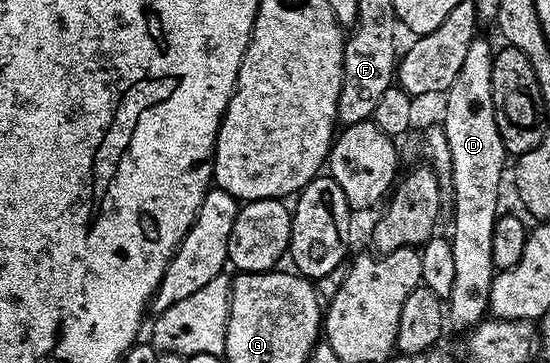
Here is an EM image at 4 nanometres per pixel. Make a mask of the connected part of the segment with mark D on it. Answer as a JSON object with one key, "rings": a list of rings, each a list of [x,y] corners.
{"rings":[[[484,36],[474,37],[471,47],[467,47],[467,56],[463,58],[463,67],[459,67],[459,75],[455,75],[455,83],[451,83],[449,92],[444,94],[445,121],[443,128],[447,135],[447,147],[451,147],[451,163],[453,164],[453,254],[455,255],[455,287],[451,287],[451,295],[447,299],[447,317],[457,325],[472,327],[478,325],[489,313],[489,296],[491,283],[495,276],[491,259],[491,235],[499,216],[497,200],[501,197],[501,176],[506,176],[507,154],[503,147],[501,128],[497,125],[497,105],[493,101],[491,87],[491,67],[493,66],[494,46],[489,46]]]}

